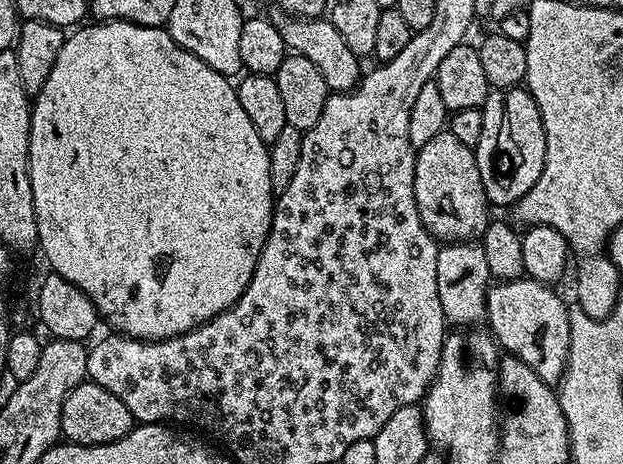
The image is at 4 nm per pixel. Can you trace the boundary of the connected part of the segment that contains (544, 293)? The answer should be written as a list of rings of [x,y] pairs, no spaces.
[[[521,277],[493,282],[486,297],[486,327],[492,338],[507,354],[530,365],[549,385],[564,378],[570,353],[570,307],[556,290],[547,283]]]

